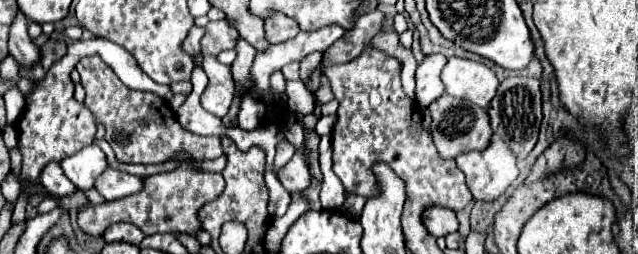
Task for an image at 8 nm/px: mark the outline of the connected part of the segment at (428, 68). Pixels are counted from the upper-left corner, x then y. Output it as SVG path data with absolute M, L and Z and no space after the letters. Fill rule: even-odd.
M431 54L417 66L415 98L421 108L427 108L431 102L435 102L437 98L443 96L445 86L441 82L439 74L441 74L445 62L447 62L447 58L443 54Z

